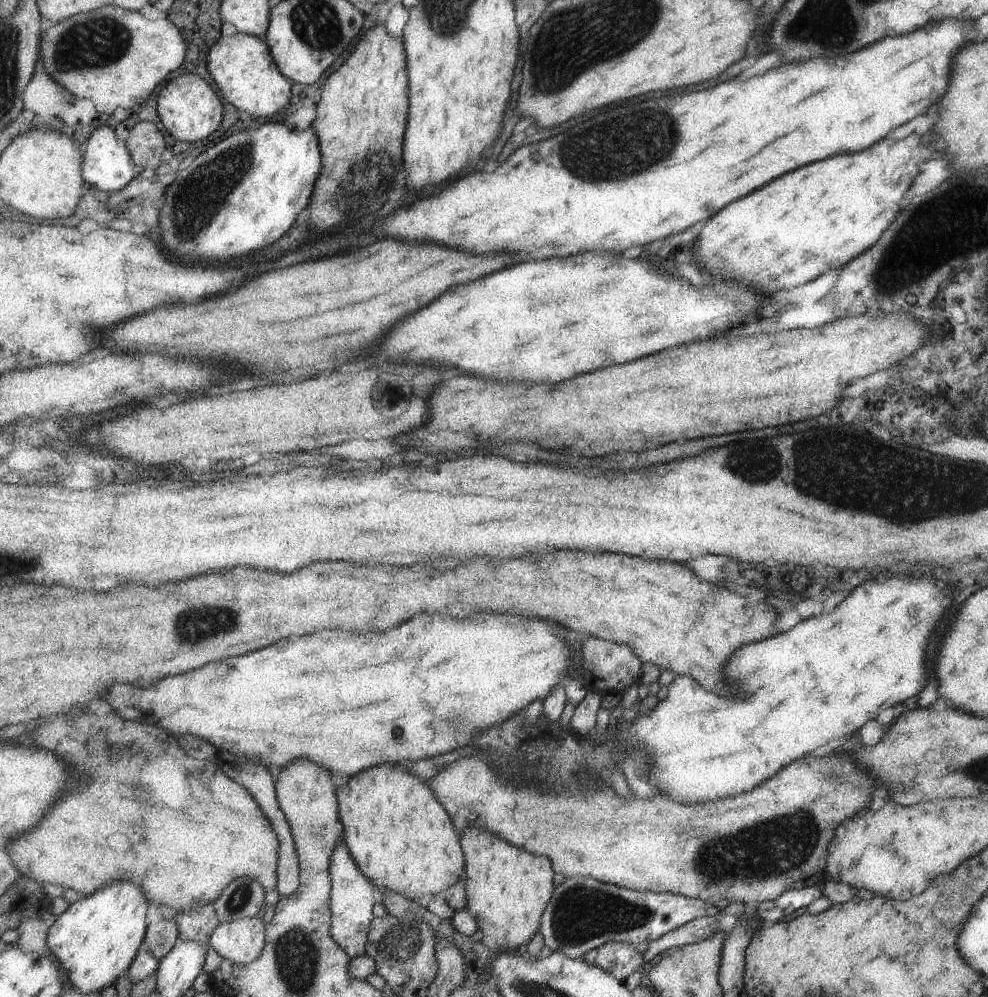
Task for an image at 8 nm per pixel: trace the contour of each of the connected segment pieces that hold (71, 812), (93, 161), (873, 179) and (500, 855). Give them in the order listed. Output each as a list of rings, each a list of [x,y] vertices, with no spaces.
[[[113,712],[105,718],[59,716],[55,722],[45,720],[31,732],[31,740],[63,756],[81,774],[81,782],[53,806],[61,812],[47,812],[39,826],[7,844],[7,852],[23,876],[39,884],[71,888],[83,896],[91,896],[119,878],[143,886],[151,902],[171,906],[177,912],[215,904],[227,886],[243,876],[257,878],[267,890],[279,886],[281,840],[255,796],[227,776],[219,762],[203,762],[187,756],[179,740],[167,730],[127,722]]]
[[[97,128],[85,152],[85,178],[91,188],[117,194],[127,188],[135,174],[135,160],[127,142],[121,142],[111,128]]]
[[[913,132],[903,140],[883,138],[863,152],[843,152],[839,156],[805,164],[795,172],[787,172],[787,176],[771,180],[771,184],[727,204],[723,212],[711,216],[707,228],[703,228],[703,236],[699,236],[699,244],[695,244],[697,262],[715,272],[715,276],[735,278],[761,292],[777,294],[807,284],[825,272],[843,268],[847,262],[867,252],[897,216],[903,192],[909,190],[911,180],[919,174],[917,166],[925,162],[935,148],[941,146],[933,142],[933,136],[929,138],[929,134],[921,136]]]
[[[477,826],[461,832],[461,840],[467,854],[467,910],[473,916],[479,916],[485,936],[497,936],[499,948],[517,952],[521,944],[529,944],[541,930],[543,914],[555,896],[553,862],[547,856],[533,854],[503,836]]]

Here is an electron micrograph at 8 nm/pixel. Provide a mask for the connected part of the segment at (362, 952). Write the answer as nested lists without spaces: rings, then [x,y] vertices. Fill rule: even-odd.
[[[343,842],[339,844],[335,858],[333,858],[333,866],[331,866],[331,874],[333,874],[333,894],[331,894],[331,910],[333,910],[333,936],[335,940],[347,950],[349,956],[353,956],[353,960],[367,956],[367,942],[369,942],[369,932],[371,932],[371,924],[373,924],[373,908],[375,904],[381,900],[381,892],[375,886],[375,882],[363,872],[363,868],[357,864],[353,852],[349,850],[349,846]]]

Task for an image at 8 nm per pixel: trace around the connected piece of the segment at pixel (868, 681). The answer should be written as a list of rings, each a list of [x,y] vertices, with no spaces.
[[[891,576],[883,582],[865,580],[831,612],[801,620],[785,630],[783,636],[777,634],[747,644],[735,658],[731,656],[727,676],[737,680],[745,696],[735,700],[715,696],[697,686],[691,678],[675,678],[667,686],[667,698],[661,700],[655,710],[639,716],[623,732],[615,726],[615,742],[611,744],[605,738],[603,746],[613,750],[615,762],[621,762],[629,744],[645,744],[651,750],[657,768],[657,788],[671,792],[671,796],[683,802],[703,802],[709,798],[749,792],[753,786],[771,778],[781,766],[827,744],[827,740],[861,728],[881,710],[917,694],[927,678],[927,636],[935,630],[945,608],[951,606],[951,598],[953,590],[949,586],[937,588],[931,576]]]

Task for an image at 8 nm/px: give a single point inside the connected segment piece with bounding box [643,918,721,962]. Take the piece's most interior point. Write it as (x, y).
(694, 931)

